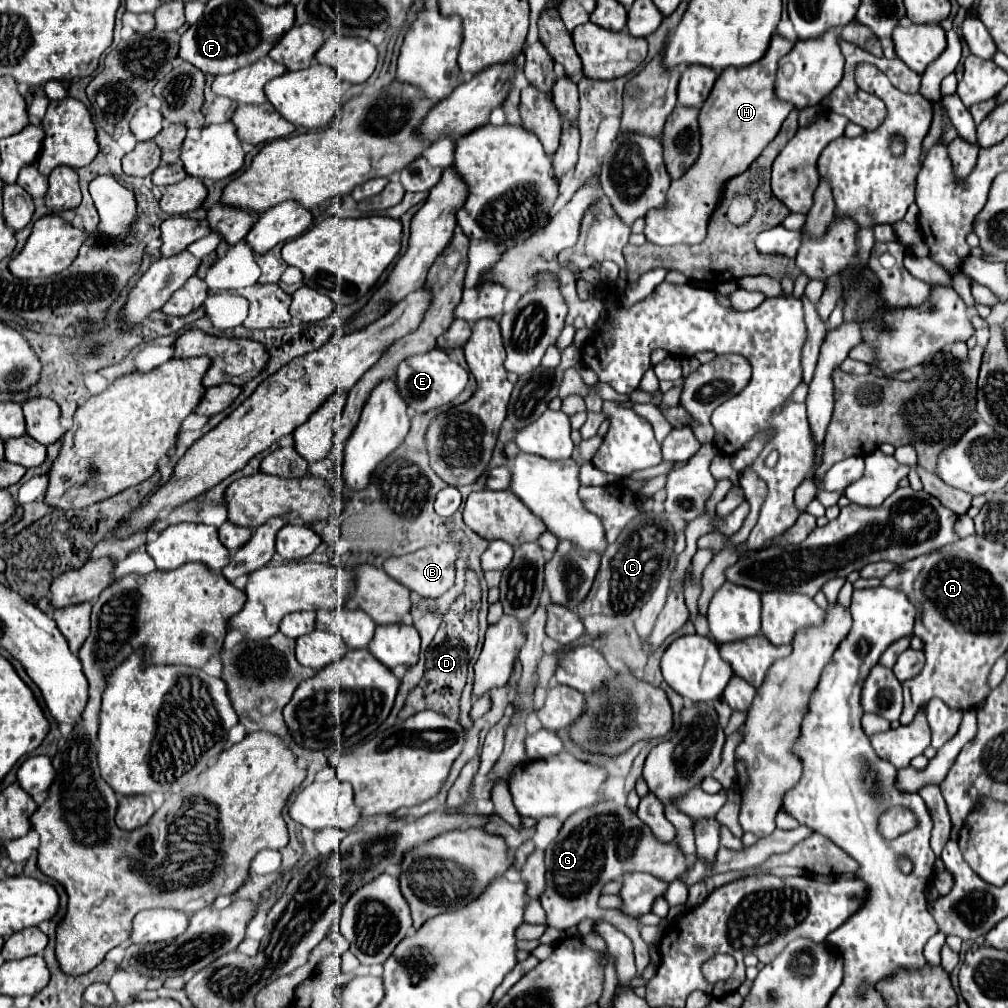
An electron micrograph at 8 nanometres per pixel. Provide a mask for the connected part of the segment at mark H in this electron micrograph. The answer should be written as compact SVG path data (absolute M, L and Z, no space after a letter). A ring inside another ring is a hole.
M775 35L767 53L749 67L727 67L721 71L711 95L699 113L701 129L701 153L699 159L681 175L671 181L667 191L667 205L653 209L645 215L645 237L655 245L701 243L707 235L709 217L721 203L725 183L749 169L749 165L763 153L769 141L781 129L781 123L793 111L791 103L779 101L773 93L777 61L787 55L793 43L781 35Z

